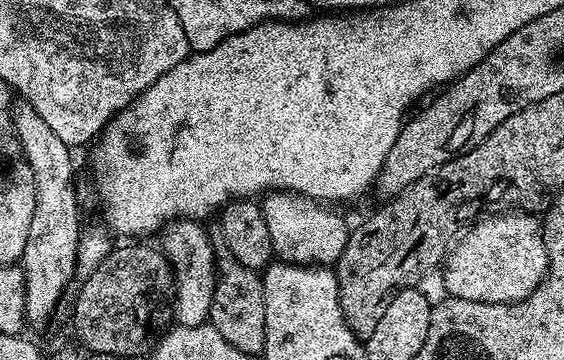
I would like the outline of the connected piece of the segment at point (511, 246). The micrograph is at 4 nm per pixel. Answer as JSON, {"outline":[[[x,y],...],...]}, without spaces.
{"outline":[[[501,211],[477,220],[472,227],[446,254],[448,269],[445,268],[443,274],[449,297],[510,305],[526,299],[543,283],[548,276],[548,252],[539,216]]]}

